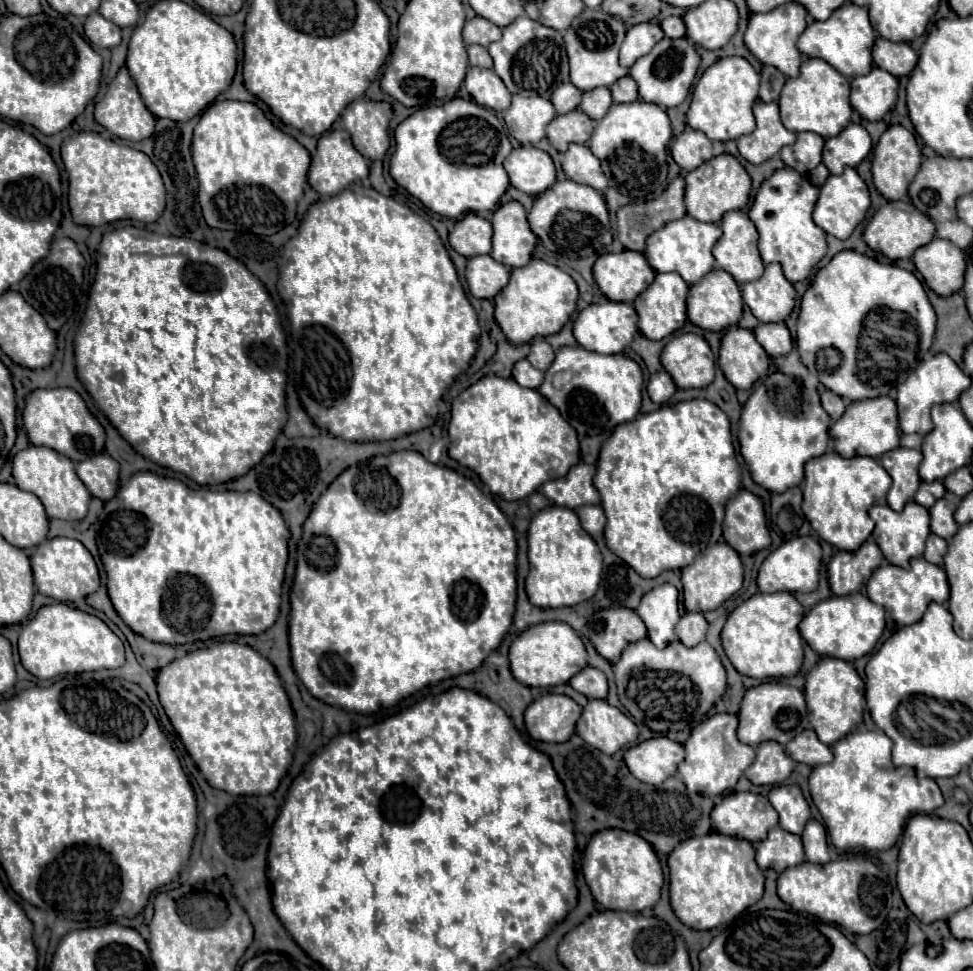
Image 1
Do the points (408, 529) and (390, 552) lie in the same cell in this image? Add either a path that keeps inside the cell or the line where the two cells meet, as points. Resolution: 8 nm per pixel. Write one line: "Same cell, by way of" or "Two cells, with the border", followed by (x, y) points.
Same cell, by way of (402, 546)

